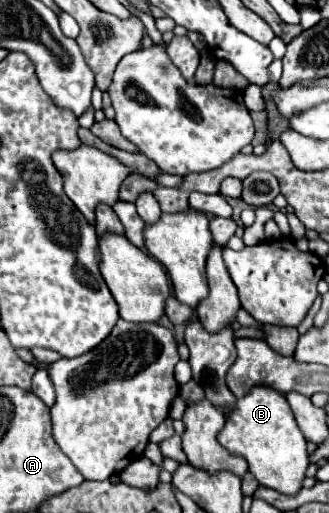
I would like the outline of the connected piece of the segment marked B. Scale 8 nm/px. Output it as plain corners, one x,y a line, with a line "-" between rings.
255,388
249,396
245,396
245,400
237,400
237,412
229,416
219,434
219,442
231,454
243,456
249,462
249,472
259,484
285,496
297,496
303,488
305,472
309,468
307,440
295,424
295,416
285,396
273,392
273,388

